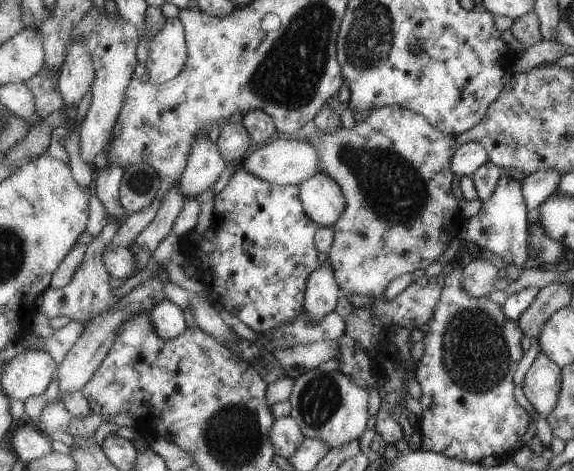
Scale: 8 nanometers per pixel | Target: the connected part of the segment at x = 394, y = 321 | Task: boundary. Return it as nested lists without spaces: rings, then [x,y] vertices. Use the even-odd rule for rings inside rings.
[[[444,273],[434,277],[423,275],[409,284],[394,299],[388,301],[381,296],[376,298],[372,305],[354,308],[346,317],[346,333],[335,341],[340,347],[340,355],[335,358],[338,370],[352,377],[358,387],[373,388],[378,392],[382,407],[376,414],[375,428],[380,435],[383,435],[386,443],[392,446],[404,437],[404,429],[392,417],[392,413],[396,406],[405,407],[405,397],[409,394],[406,372],[410,372],[410,375],[416,379],[414,371],[417,362],[413,363],[410,357],[410,348],[414,344],[412,333],[420,325],[428,324],[434,317],[434,311],[444,295],[446,276]]]

